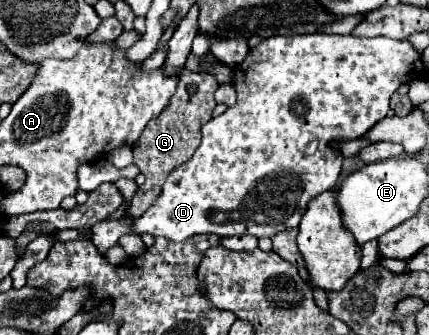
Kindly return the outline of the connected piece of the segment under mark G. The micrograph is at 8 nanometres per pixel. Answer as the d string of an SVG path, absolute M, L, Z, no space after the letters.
M183 68L183 72L179 74L179 88L175 90L171 104L155 120L151 120L151 124L147 124L147 128L143 130L143 136L139 136L139 140L133 144L135 164L139 166L141 174L145 174L147 180L143 186L139 186L139 190L133 196L133 202L129 208L131 218L139 218L155 202L169 172L175 166L187 162L193 156L193 152L199 148L201 126L207 120L211 120L211 112L215 108L213 94L217 88L219 88L219 82L215 80L215 76L207 72L199 74Z

